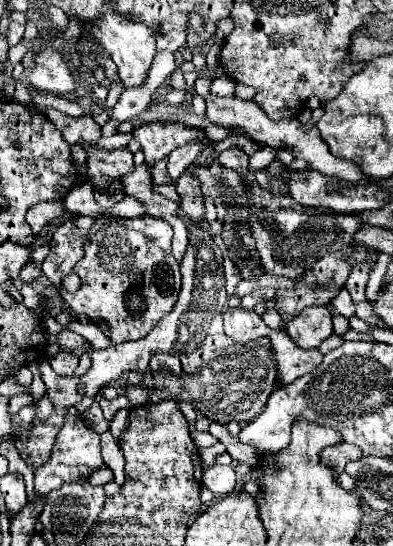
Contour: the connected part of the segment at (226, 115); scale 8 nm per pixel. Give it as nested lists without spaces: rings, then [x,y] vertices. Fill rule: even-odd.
[[[210,93],[210,95],[206,95],[204,99],[206,99],[206,117],[208,117],[212,123],[216,123],[216,125],[220,125],[220,127],[226,127],[226,129],[240,127],[240,129],[244,129],[254,141],[260,141],[260,143],[270,145],[270,147],[284,147],[284,149],[292,151],[294,157],[304,159],[304,161],[310,165],[310,169],[322,173],[324,177],[340,177],[340,179],[344,179],[344,181],[348,181],[348,183],[354,183],[354,185],[356,185],[356,181],[368,181],[368,175],[366,175],[358,165],[354,165],[354,161],[338,159],[338,157],[334,157],[334,155],[328,151],[328,145],[324,145],[324,141],[322,141],[322,137],[320,137],[320,133],[318,133],[316,127],[308,129],[308,127],[304,127],[298,119],[270,121],[270,119],[266,117],[266,113],[264,113],[254,101],[244,101],[244,99],[236,97],[236,95],[232,95],[232,97],[218,97],[218,95],[216,95],[216,97],[214,97],[214,95]]]

